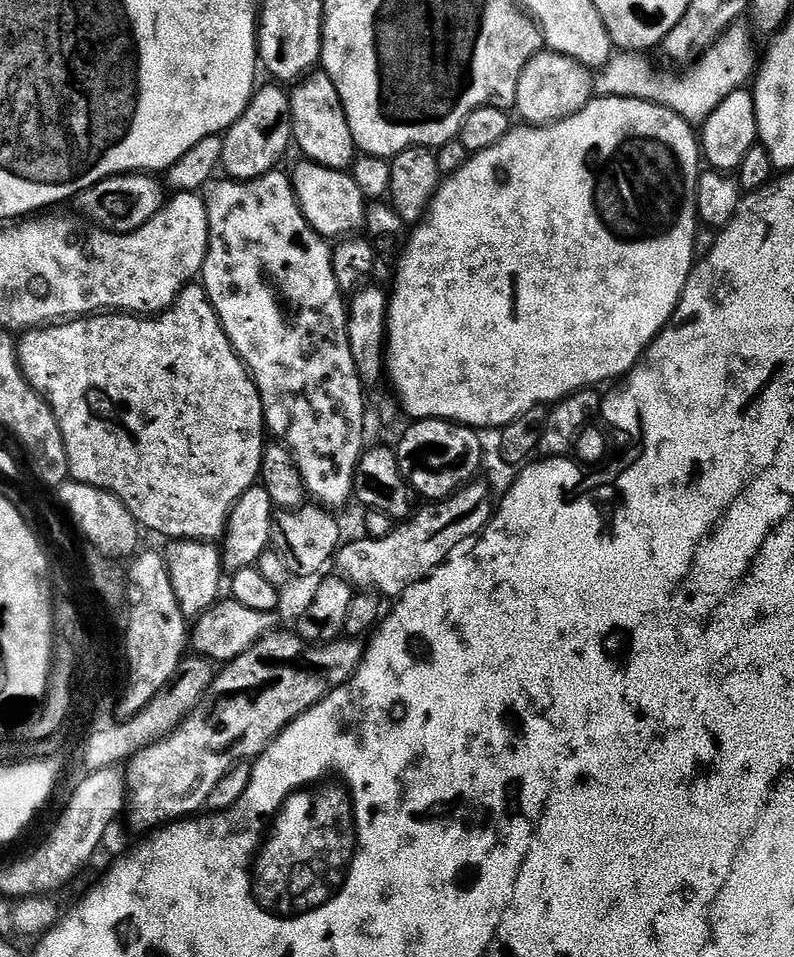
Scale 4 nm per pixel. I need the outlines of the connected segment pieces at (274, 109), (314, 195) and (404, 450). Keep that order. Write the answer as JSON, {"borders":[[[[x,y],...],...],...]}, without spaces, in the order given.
{"borders":[[[[268,82],[264,89],[257,91],[245,110],[223,133],[220,146],[220,164],[225,177],[233,180],[253,180],[264,176],[277,167],[276,164],[288,152],[288,144],[293,143],[292,122],[288,114],[288,99],[283,87]]],[[[300,162],[300,165],[290,172],[290,179],[296,201],[306,222],[320,237],[348,238],[365,227],[366,201],[362,190],[358,190],[358,182],[354,182],[351,174],[326,168],[321,164]]],[[[416,420],[394,444],[396,465],[401,478],[413,493],[428,502],[445,500],[473,479],[472,471],[481,467],[483,447],[477,429],[451,420]]]]}

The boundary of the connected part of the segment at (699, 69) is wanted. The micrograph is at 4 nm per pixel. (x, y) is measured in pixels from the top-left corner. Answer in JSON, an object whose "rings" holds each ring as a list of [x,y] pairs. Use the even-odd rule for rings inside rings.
{"rings":[[[730,27],[712,47],[701,52],[695,63],[683,69],[684,76],[661,76],[652,69],[647,55],[617,51],[595,73],[595,91],[601,96],[629,96],[635,100],[649,100],[651,104],[669,108],[689,124],[699,125],[730,93],[745,87],[753,75],[754,62],[750,60],[748,32],[738,27]]]}

